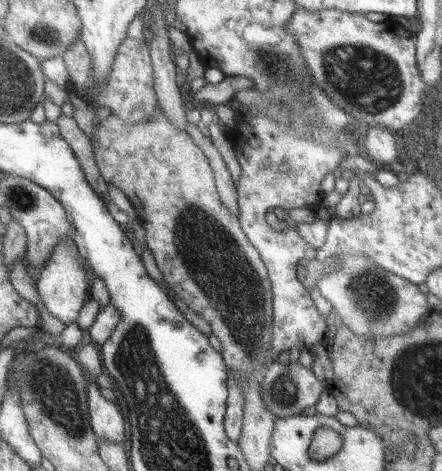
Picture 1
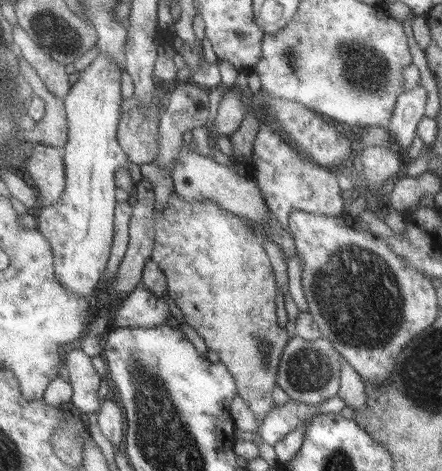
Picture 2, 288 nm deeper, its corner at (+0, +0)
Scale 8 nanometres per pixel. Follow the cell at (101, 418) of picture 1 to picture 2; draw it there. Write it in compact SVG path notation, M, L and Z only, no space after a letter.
M71 350L63 362L67 370L67 384L71 386L73 408L85 416L99 412L101 404L97 400L97 390L101 378L91 366L91 358L81 350Z

